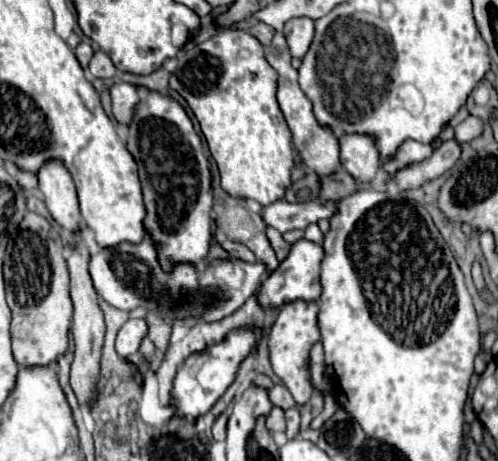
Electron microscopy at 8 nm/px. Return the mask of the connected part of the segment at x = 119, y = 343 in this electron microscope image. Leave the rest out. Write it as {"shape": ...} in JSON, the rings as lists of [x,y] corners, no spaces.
{"shape":[[[128,319],[118,337],[116,337],[116,351],[120,357],[128,359],[130,355],[138,353],[142,339],[148,335],[148,325],[144,319]]]}

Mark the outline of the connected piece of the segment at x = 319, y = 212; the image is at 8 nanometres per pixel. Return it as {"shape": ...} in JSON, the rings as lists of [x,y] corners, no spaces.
{"shape":[[[274,201],[272,205],[264,207],[264,221],[278,229],[280,233],[292,229],[306,229],[306,225],[316,223],[320,219],[330,219],[338,213],[336,203],[322,203],[322,201],[308,201],[308,203],[288,203],[288,201]]]}

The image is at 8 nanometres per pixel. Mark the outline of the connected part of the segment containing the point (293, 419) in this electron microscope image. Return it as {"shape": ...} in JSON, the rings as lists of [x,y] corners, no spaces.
{"shape":[[[294,407],[294,409],[286,409],[284,415],[286,415],[286,435],[288,439],[294,439],[300,433],[300,413]]]}

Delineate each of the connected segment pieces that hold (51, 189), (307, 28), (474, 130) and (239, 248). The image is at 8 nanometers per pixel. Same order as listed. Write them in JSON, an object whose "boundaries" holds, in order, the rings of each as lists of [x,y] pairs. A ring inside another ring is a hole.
{"boundaries":[[[[48,159],[38,169],[38,187],[44,193],[44,203],[58,225],[68,231],[82,229],[76,187],[70,171],[60,159]]],[[[298,17],[284,23],[284,37],[288,39],[292,57],[302,59],[314,37],[314,21],[310,17]]],[[[468,115],[458,127],[456,127],[456,139],[460,143],[466,143],[466,141],[472,141],[474,137],[478,137],[482,133],[482,121],[474,115]]],[[[222,241],[222,247],[228,251],[230,257],[236,257],[236,259],[242,259],[242,261],[256,261],[256,255],[242,243],[234,243],[234,241]]]]}

